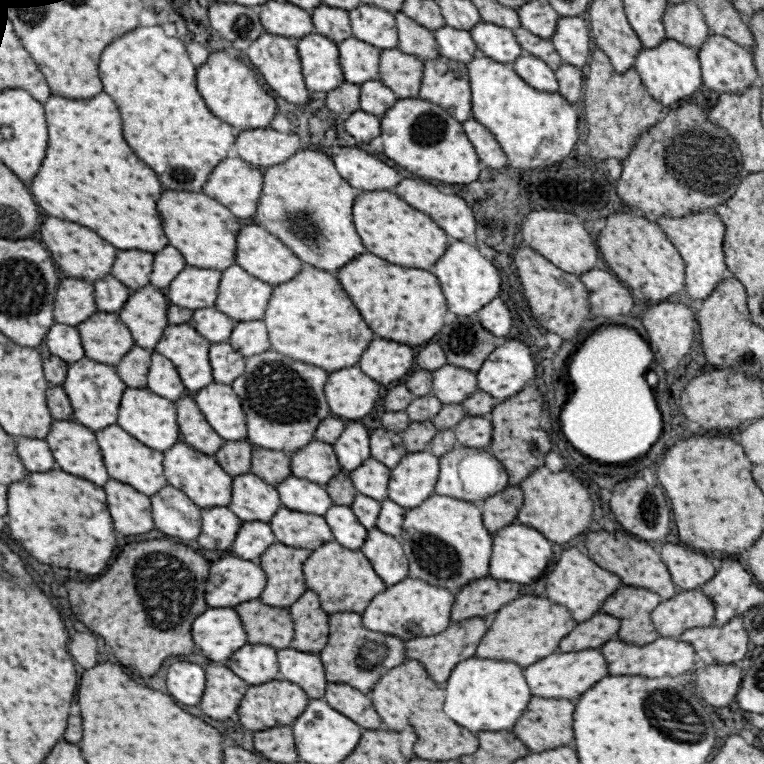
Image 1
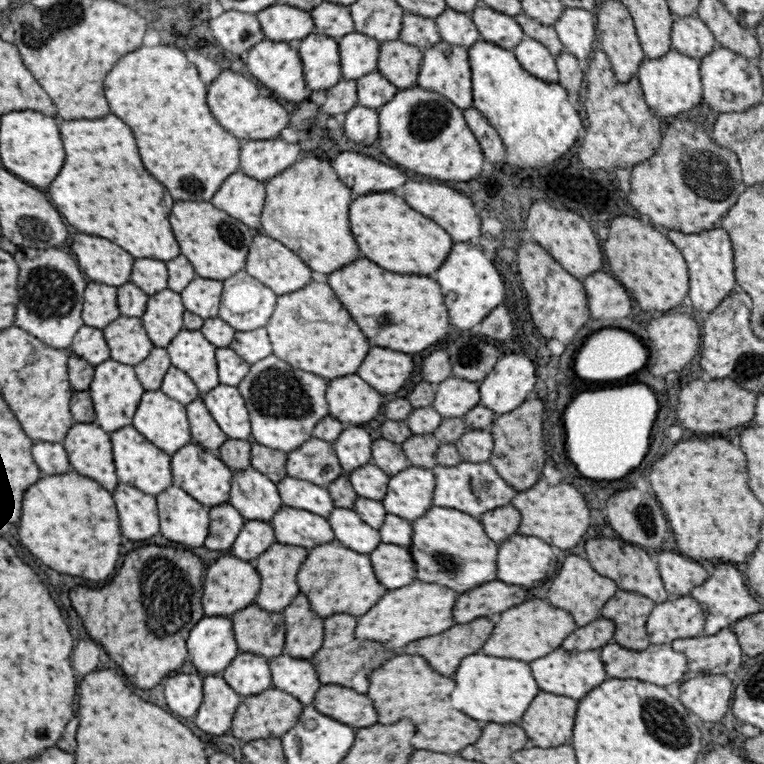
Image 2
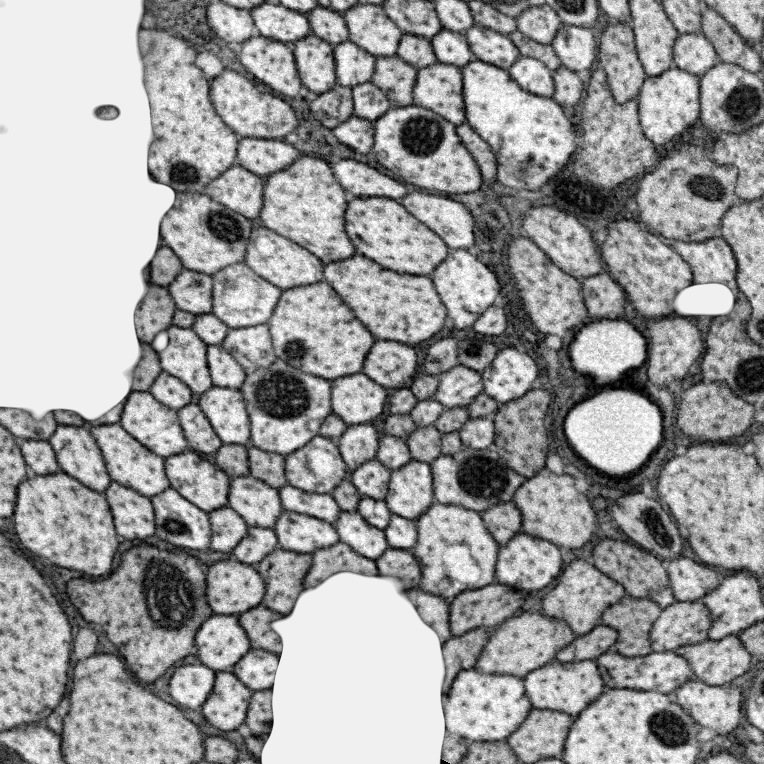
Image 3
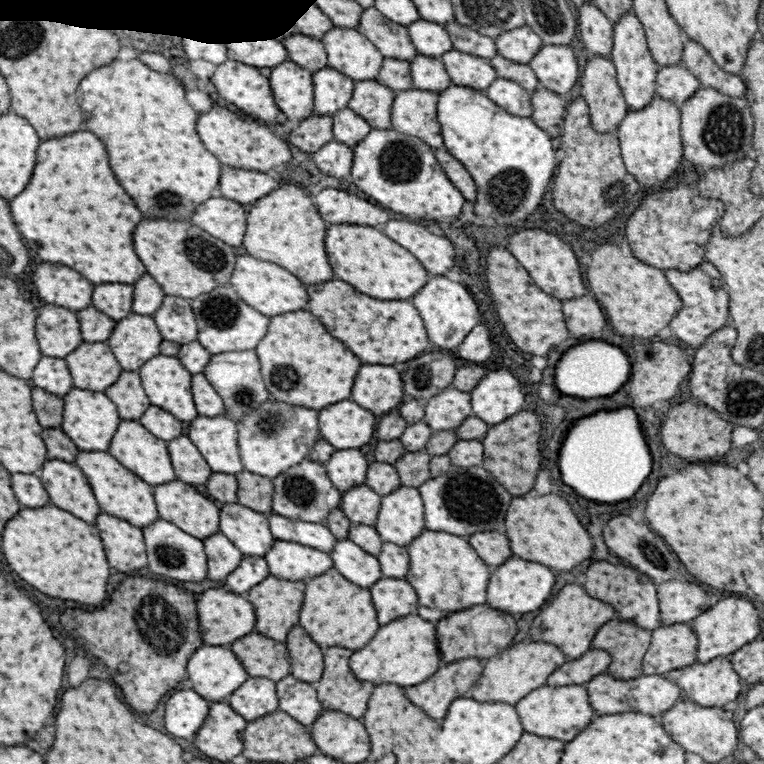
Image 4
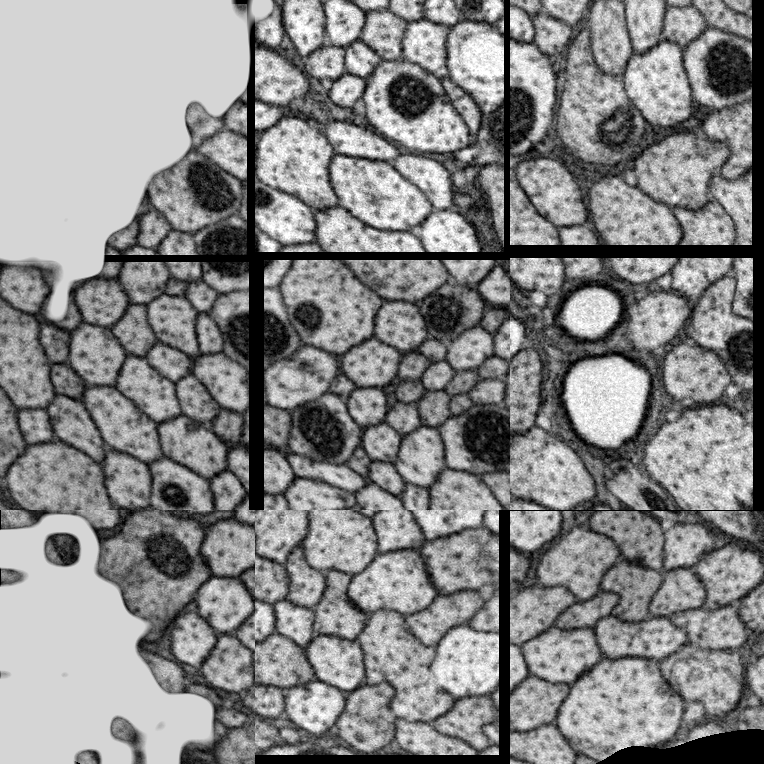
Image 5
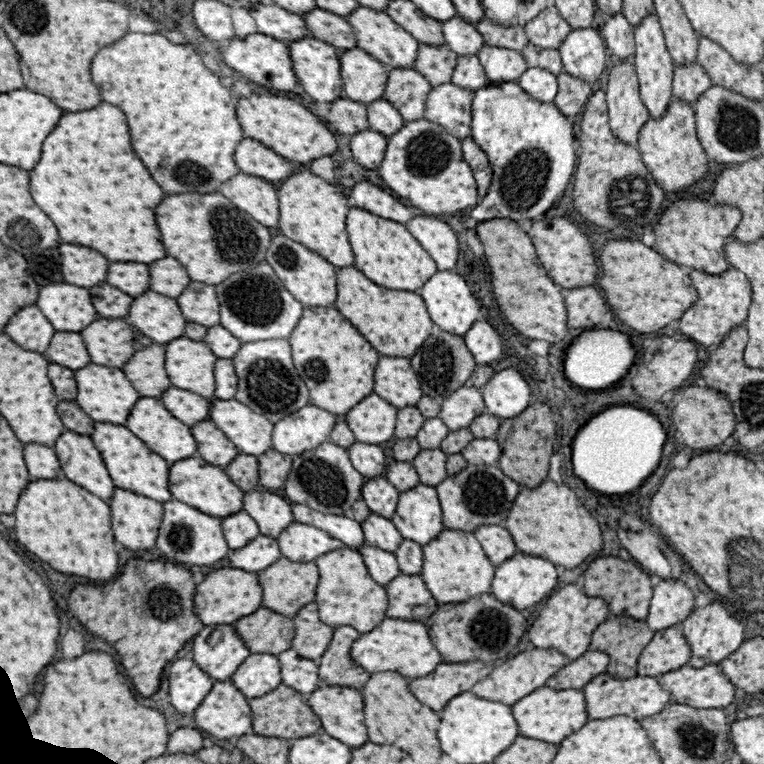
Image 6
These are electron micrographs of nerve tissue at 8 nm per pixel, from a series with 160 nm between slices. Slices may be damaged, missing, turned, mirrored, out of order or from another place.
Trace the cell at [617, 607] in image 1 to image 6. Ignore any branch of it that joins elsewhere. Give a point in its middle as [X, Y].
[624, 641]

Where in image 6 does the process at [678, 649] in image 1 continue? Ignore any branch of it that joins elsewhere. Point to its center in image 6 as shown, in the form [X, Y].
[640, 698]

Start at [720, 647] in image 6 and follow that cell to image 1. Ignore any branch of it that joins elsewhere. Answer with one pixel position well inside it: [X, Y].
[731, 591]

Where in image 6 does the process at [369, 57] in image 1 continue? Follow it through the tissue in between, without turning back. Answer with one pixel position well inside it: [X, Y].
[364, 76]

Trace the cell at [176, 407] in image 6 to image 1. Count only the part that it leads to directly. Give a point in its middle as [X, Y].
[162, 380]

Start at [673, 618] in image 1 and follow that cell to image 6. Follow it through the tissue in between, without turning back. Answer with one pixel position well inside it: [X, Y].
[667, 651]

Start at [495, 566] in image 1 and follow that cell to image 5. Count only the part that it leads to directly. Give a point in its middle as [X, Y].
[526, 525]

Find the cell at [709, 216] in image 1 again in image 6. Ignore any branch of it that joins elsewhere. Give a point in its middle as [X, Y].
[723, 301]

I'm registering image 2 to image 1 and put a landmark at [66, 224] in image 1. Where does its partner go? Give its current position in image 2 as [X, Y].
[90, 233]

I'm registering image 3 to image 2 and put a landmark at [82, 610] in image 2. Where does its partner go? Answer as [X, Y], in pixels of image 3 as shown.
[77, 601]

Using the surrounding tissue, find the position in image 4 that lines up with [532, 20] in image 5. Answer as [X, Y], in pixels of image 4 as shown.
[528, 96]

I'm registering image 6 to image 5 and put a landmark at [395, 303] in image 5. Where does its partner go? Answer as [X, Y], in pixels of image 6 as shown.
[390, 355]

